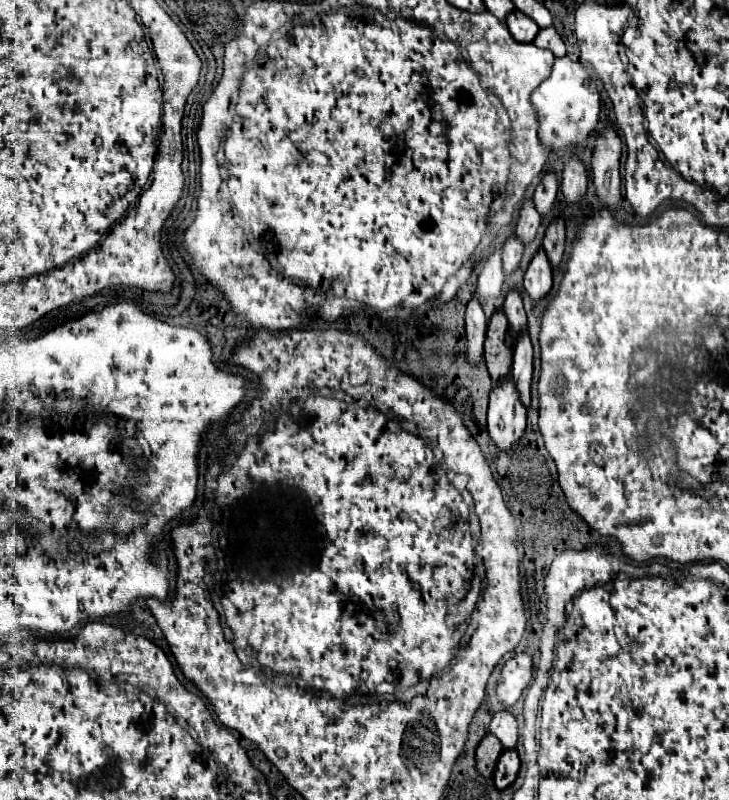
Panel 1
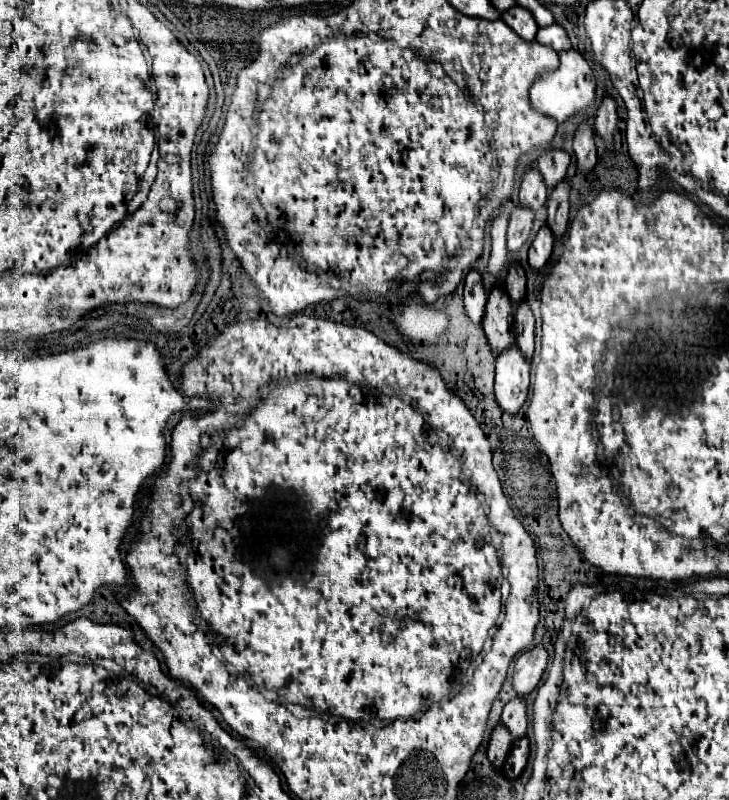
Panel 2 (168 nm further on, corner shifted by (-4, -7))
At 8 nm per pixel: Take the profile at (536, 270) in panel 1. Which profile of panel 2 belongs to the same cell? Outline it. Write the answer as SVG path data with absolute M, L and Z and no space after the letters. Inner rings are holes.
M543 226L529 248L529 266L535 272L543 270L551 258L551 252L553 252L553 234L547 226Z

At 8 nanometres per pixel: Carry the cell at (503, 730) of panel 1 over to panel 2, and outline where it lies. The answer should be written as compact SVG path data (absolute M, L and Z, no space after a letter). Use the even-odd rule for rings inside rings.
M521 698L511 700L501 714L501 722L507 726L509 734L513 738L523 738L525 730L527 730L527 712L525 712L525 704Z

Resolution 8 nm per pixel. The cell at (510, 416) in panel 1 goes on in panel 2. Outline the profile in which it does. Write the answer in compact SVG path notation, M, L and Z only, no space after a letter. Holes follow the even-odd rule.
M517 346L497 358L495 372L495 400L501 412L515 416L527 400L529 392L529 364L521 354L517 354Z

